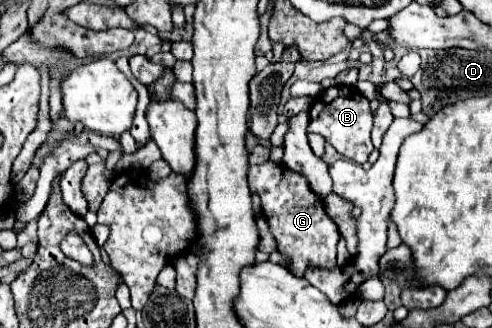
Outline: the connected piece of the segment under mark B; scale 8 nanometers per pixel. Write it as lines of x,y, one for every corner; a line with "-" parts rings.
352,89
352,93
348,97
336,97
330,103
326,103
322,99
314,101
314,105
310,109
310,125
308,125
306,133
322,135
342,157
346,157
358,165
364,165
374,149
374,145
370,141
370,129
372,129
372,111
370,111
368,99
364,95
360,95
356,89

